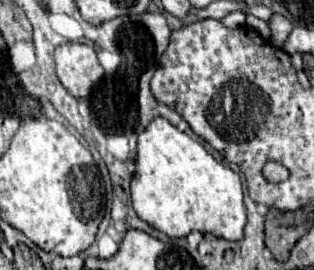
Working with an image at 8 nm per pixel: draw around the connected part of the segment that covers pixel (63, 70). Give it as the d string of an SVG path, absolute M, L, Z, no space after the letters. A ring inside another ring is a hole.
M65 43L55 51L57 77L73 97L87 97L91 87L105 75L97 53L87 43Z

